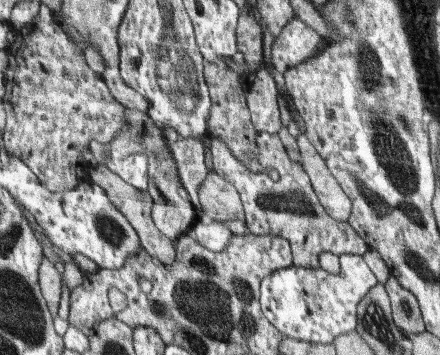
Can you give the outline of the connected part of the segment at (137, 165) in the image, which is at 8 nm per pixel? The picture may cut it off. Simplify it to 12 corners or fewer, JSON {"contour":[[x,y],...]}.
{"contour":[[110,151],[104,165],[127,184],[148,190],[145,154],[115,160]]}

